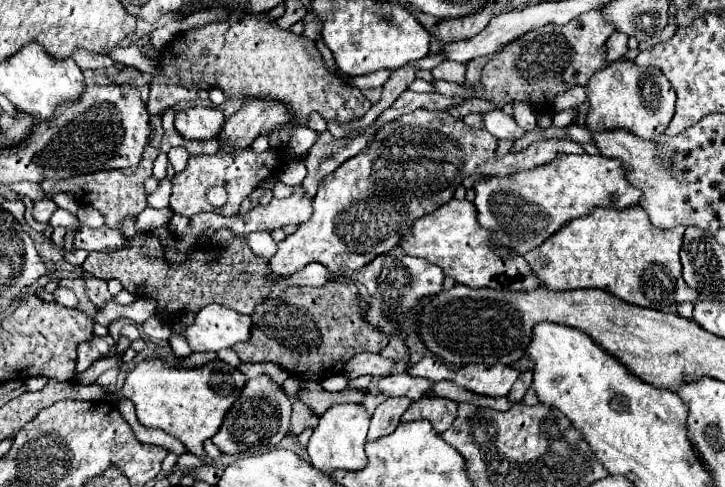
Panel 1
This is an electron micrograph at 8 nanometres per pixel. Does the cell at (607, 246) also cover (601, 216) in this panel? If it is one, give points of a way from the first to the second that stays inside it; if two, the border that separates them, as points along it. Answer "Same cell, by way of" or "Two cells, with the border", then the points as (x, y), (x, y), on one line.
Same cell, by way of (610, 230)

